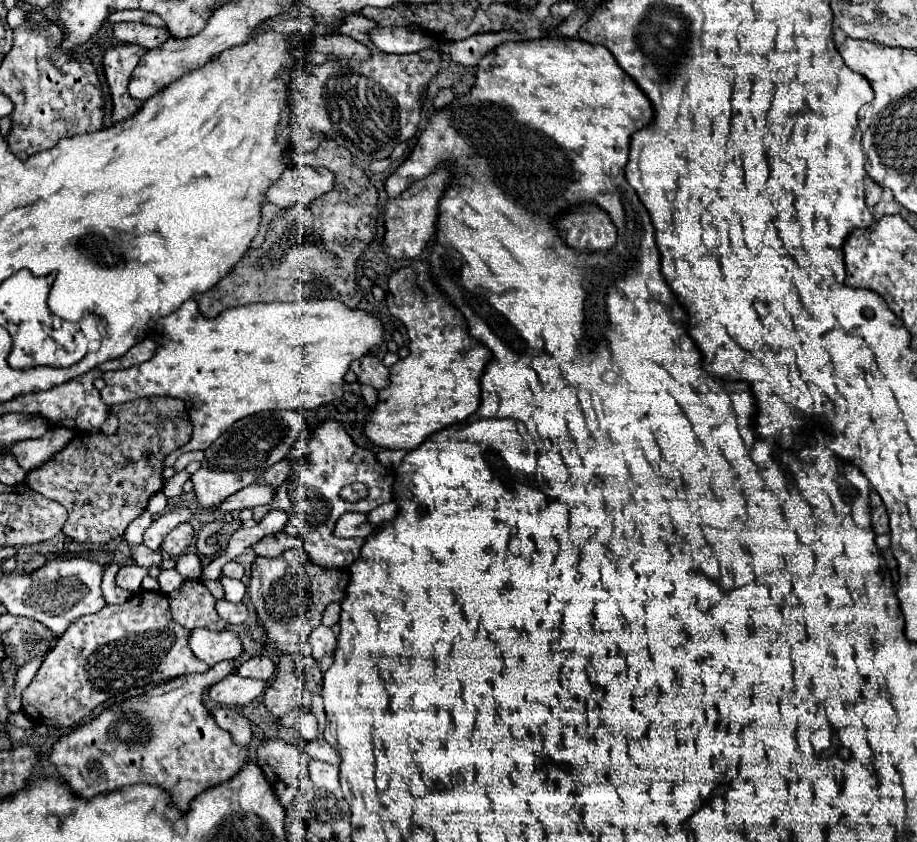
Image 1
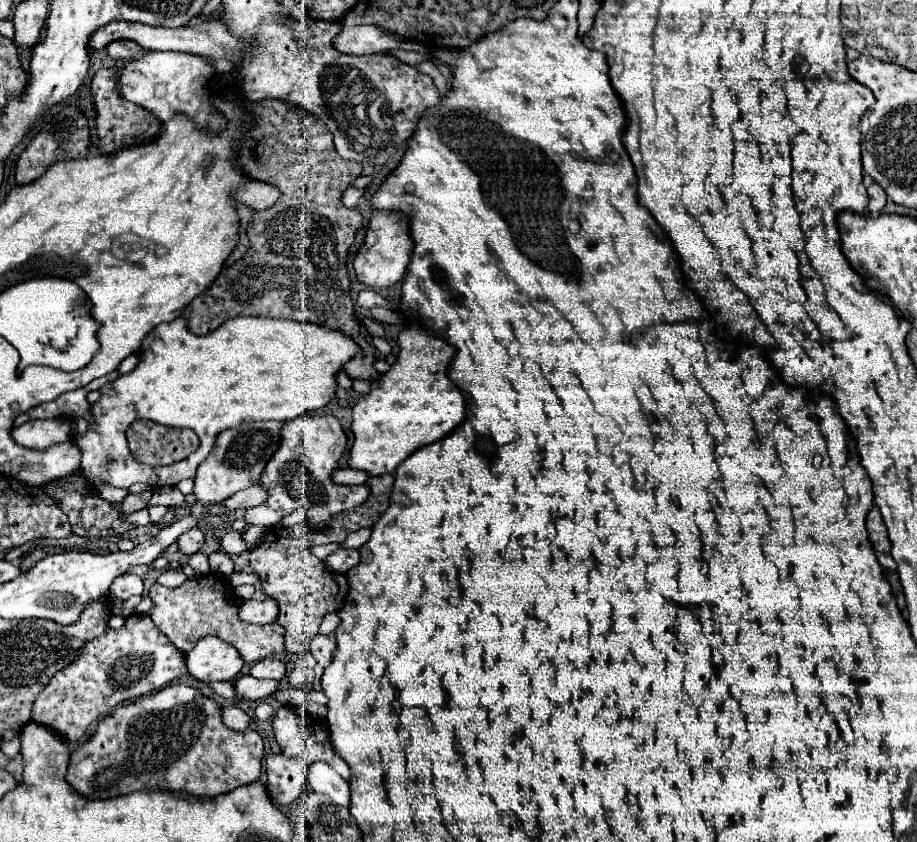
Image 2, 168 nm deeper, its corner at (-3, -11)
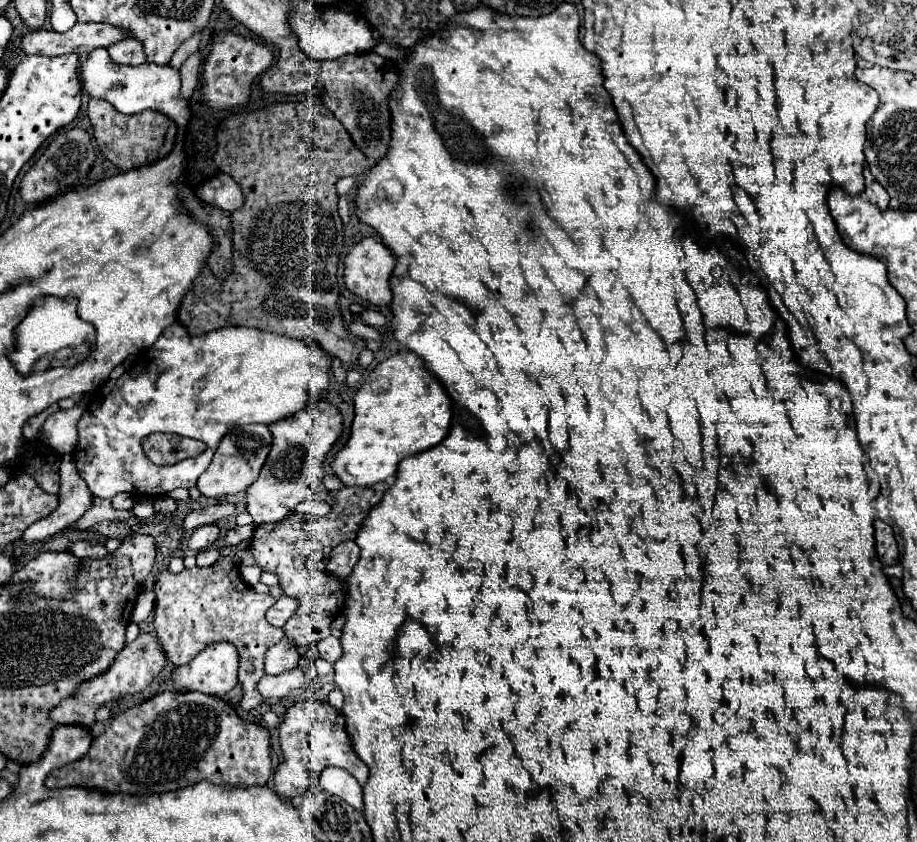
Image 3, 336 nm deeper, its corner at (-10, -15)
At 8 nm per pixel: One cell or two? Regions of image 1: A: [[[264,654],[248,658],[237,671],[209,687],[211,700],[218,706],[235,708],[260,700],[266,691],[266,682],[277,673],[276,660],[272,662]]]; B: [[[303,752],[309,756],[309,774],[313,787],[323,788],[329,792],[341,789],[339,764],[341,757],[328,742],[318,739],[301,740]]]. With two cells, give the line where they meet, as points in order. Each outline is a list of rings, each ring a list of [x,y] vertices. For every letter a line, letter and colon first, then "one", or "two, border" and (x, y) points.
A: two, border (237, 671), (239, 675), (264, 679), (266, 681)
B: two, border (309, 759), (320, 759), (338, 767)

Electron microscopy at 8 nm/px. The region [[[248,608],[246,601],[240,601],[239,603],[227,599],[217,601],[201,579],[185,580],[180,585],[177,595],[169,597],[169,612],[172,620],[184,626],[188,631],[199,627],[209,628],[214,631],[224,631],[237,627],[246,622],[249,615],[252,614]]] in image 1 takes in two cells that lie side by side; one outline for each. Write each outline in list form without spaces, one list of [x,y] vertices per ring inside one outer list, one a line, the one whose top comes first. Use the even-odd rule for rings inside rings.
[[[185,580],[180,585],[177,595],[169,597],[169,612],[172,616],[172,620],[184,626],[188,631],[194,630],[194,628],[204,627],[214,631],[224,631],[233,628],[228,625],[228,622],[224,620],[218,614],[215,605],[217,600],[212,596],[212,593],[206,588],[204,581],[198,580]]]
[[[227,599],[218,600],[215,608],[224,620],[228,622],[228,625],[237,627],[238,625],[246,622],[251,611],[246,605],[246,601],[240,601],[239,603],[228,601]]]

